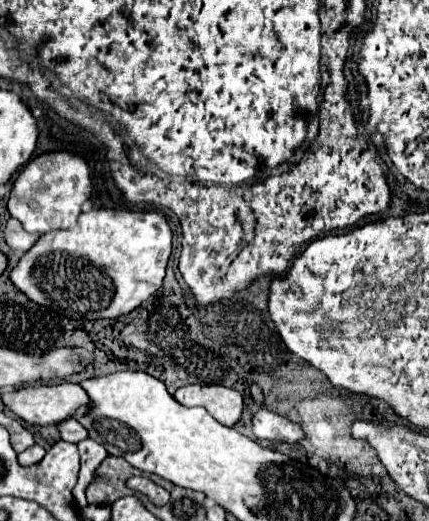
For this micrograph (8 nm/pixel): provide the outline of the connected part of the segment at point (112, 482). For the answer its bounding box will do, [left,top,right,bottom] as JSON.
[87,456,143,504]

